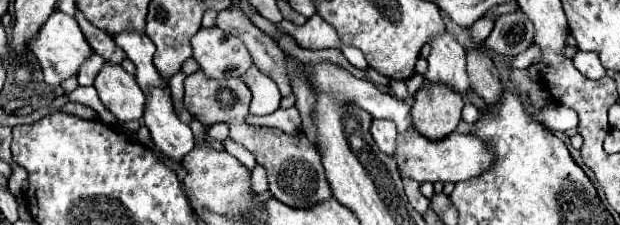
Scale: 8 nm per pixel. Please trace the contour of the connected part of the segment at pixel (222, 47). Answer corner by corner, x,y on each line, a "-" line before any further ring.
201,28
193,38
193,58
199,62
201,70
207,78
233,78
243,76
245,70
251,66
251,56
245,48
245,44
219,30
213,28

